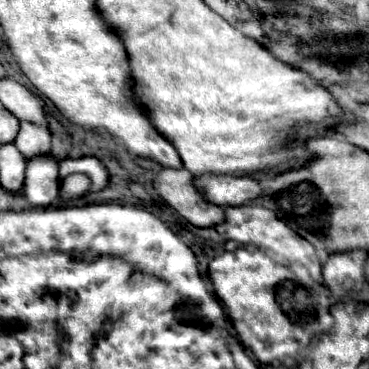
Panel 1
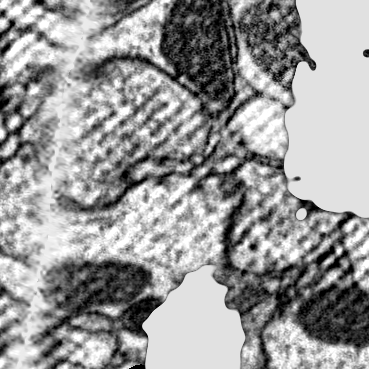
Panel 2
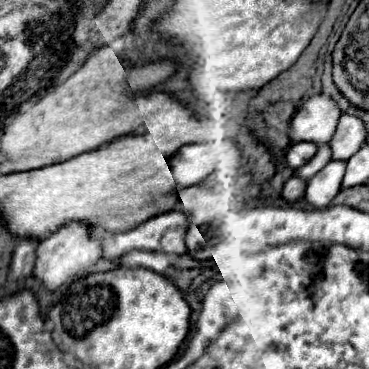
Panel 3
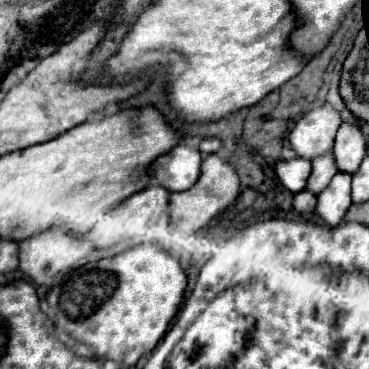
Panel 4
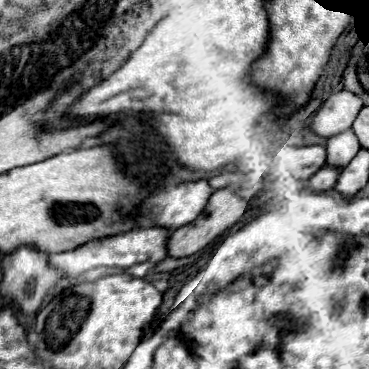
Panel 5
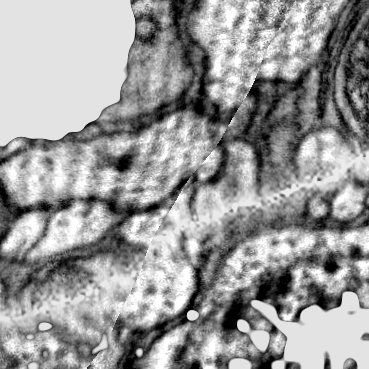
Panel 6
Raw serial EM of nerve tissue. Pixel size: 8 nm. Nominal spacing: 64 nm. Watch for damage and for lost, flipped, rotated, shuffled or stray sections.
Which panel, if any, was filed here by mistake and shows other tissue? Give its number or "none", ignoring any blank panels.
2

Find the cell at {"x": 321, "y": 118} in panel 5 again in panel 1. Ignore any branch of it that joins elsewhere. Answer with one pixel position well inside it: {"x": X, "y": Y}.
{"x": 15, "y": 98}

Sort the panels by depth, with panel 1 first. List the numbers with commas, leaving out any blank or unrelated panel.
1, 5, 4, 3, 6

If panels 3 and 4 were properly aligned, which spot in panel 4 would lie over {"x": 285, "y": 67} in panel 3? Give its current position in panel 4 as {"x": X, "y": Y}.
{"x": 286, "y": 82}

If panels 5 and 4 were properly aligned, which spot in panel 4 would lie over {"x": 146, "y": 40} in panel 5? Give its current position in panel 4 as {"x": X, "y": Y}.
{"x": 140, "y": 11}

